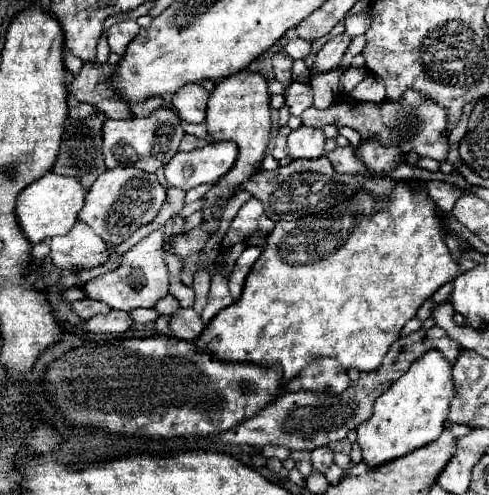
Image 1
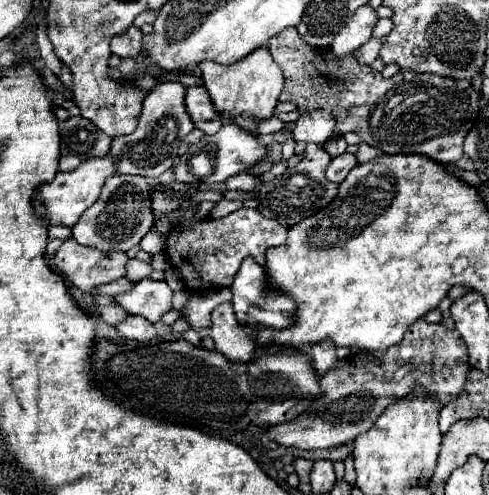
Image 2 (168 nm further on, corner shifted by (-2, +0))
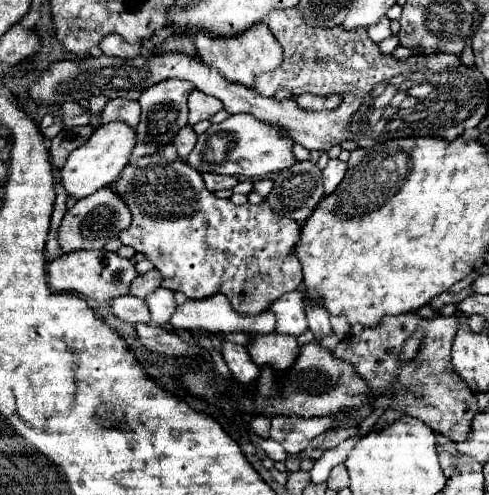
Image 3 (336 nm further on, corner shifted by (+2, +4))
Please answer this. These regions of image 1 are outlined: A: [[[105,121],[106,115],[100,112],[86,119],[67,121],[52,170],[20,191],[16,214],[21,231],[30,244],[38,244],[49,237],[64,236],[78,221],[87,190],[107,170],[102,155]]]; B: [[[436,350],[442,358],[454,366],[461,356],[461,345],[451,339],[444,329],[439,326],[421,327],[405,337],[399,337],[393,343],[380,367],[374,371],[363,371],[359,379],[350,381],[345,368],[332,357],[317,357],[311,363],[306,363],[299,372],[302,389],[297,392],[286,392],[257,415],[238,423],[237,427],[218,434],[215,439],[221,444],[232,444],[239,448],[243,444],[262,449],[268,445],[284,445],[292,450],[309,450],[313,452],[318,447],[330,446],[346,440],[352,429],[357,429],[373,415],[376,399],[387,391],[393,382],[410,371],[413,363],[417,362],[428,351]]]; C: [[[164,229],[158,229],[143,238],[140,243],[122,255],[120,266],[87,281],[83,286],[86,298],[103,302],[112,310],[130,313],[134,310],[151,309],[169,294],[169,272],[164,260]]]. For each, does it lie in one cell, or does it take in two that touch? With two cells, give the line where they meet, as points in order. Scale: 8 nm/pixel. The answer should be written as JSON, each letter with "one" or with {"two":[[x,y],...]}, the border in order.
{"A":{"two":[[52,169],[59,174],[75,176],[86,191]]},"B":{"two":[[350,381],[339,393],[330,393],[326,390],[302,389]]},"C":"one"}

